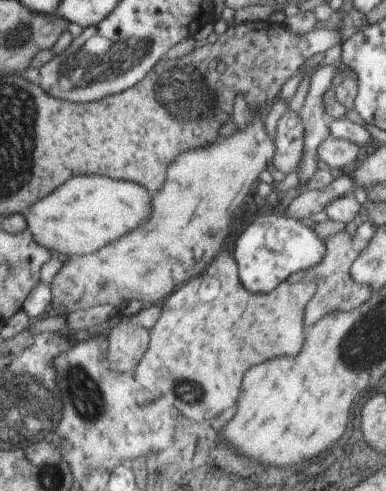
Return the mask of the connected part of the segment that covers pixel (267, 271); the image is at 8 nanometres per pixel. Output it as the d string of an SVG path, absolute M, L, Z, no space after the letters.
M264 211L249 222L239 235L232 255L238 265L238 274L245 289L251 293L271 293L282 281L294 273L314 268L326 254L326 245L309 227L285 215Z

